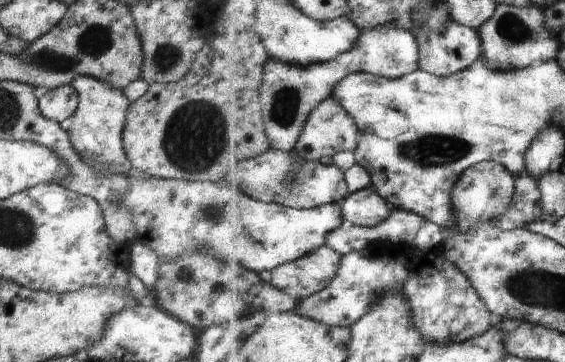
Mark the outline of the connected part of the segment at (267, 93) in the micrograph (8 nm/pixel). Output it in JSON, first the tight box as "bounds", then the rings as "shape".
{"bounds":[261,23,421,153],"shape":[[[388,23],[374,31],[362,31],[360,41],[350,53],[344,53],[328,63],[318,63],[310,67],[286,63],[270,58],[266,65],[264,81],[261,85],[261,99],[264,105],[266,131],[274,148],[293,153],[301,133],[312,115],[312,111],[331,97],[334,89],[350,75],[360,72],[398,79],[421,69],[421,49],[417,36],[402,25]]]}

